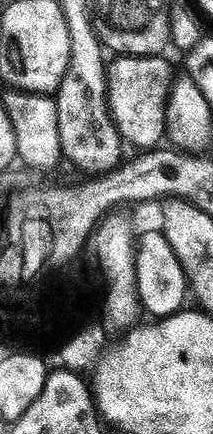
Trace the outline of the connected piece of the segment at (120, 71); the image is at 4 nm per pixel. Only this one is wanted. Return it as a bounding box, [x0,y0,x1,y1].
[106,56,173,150]

